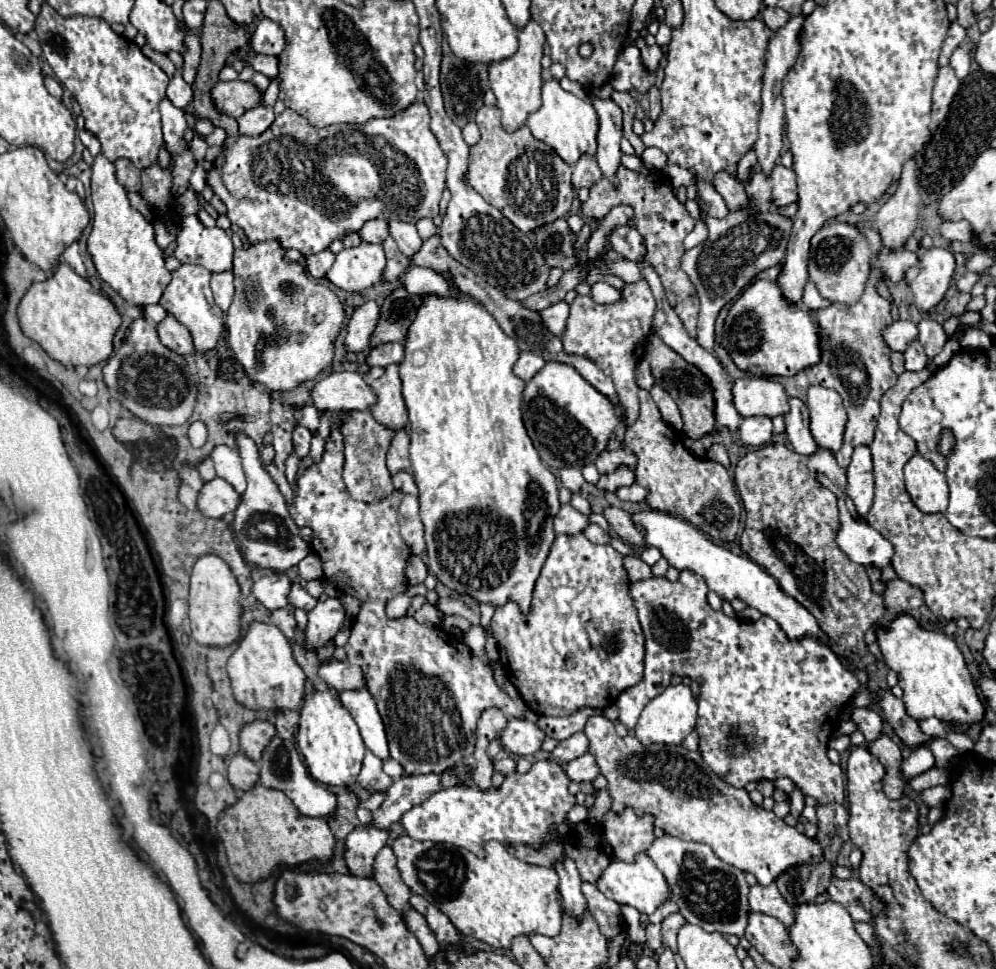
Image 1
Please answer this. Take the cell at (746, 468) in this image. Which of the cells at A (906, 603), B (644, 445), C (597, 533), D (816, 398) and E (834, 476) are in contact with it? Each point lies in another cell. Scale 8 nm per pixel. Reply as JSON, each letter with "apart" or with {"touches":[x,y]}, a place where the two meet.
{"A":{"touches":[884,605]},"B":{"touches":[737,494]},"C":"apart","D":"apart","E":{"touches":[819,481]}}

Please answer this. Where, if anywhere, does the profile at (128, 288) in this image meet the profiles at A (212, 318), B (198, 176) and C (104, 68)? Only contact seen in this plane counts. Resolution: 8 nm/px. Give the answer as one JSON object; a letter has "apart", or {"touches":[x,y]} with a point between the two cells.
{"A":{"touches":[165,287]},"B":"apart","C":{"touches":[107,157]}}

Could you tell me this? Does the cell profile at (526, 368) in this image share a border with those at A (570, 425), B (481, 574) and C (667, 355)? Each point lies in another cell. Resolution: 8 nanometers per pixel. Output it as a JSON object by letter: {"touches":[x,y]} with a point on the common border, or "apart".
{"A":{"touches":[537,372]},"B":{"touches":[514,372]},"C":"apart"}

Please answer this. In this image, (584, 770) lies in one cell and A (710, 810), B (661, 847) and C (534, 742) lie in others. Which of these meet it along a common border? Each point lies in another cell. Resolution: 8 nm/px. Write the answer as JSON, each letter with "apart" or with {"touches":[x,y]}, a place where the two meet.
{"A":{"touches":[596,761]},"B":"apart","C":"apart"}

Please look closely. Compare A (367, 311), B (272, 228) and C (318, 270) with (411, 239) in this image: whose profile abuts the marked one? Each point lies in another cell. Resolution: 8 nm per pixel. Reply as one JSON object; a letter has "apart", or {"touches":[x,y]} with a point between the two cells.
{"A":"apart","B":{"touches":[401,220]},"C":"apart"}

